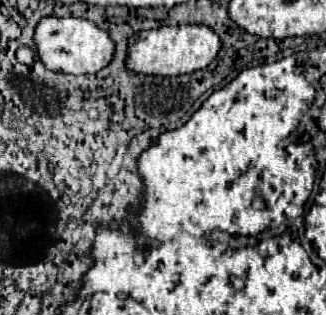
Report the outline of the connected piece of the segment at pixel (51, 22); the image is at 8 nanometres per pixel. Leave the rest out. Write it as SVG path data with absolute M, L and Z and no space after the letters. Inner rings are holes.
M45 17L39 21L35 29L35 45L43 65L51 71L71 73L71 75L91 75L111 63L115 55L115 43L111 41L109 33L99 29L95 23L79 17Z

